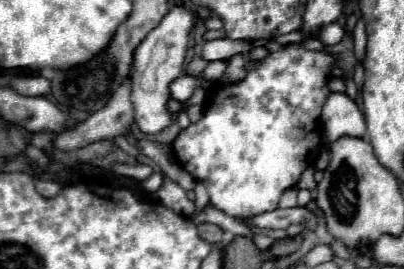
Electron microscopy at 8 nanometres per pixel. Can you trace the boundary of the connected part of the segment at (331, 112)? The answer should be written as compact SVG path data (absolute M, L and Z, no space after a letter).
M333 92L323 106L321 130L323 130L323 140L331 144L343 136L363 138L367 128L365 128L365 118L357 108L357 104L347 94Z

